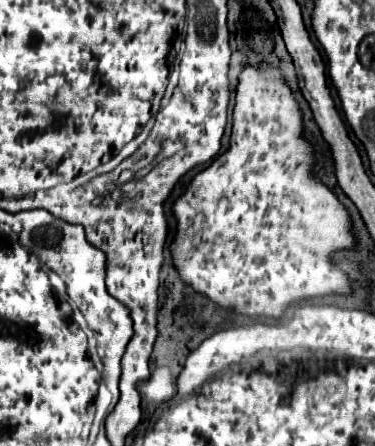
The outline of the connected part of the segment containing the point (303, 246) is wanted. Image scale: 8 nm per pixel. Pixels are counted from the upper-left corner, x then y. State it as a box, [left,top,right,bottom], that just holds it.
[171,66,355,316]

